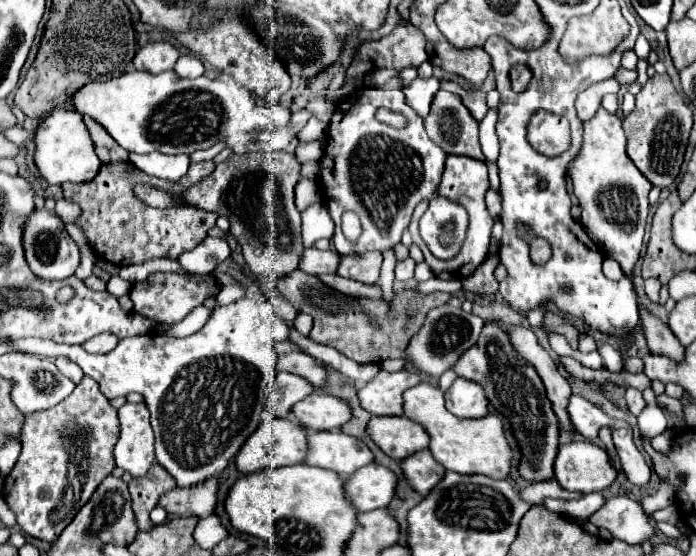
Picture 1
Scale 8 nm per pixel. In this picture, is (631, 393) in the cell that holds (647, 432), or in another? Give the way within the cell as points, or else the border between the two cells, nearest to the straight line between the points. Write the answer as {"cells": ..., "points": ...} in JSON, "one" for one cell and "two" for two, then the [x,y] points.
{"cells":"two","points":[[637,417],[642,413],[642,410],[646,407],[646,401],[643,397],[643,391]]}

